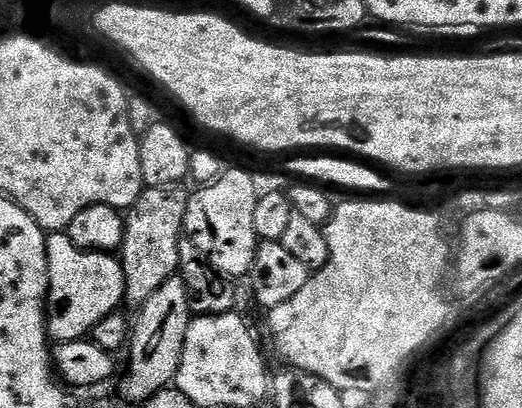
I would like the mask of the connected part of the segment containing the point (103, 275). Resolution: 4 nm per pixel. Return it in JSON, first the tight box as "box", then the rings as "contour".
{"box":[46,232,124,343],"contour":[[[54,232],[46,239],[48,252],[48,296],[46,297],[46,333],[55,343],[80,342],[110,314],[123,305],[124,268],[113,253],[82,250],[64,232]]]}

